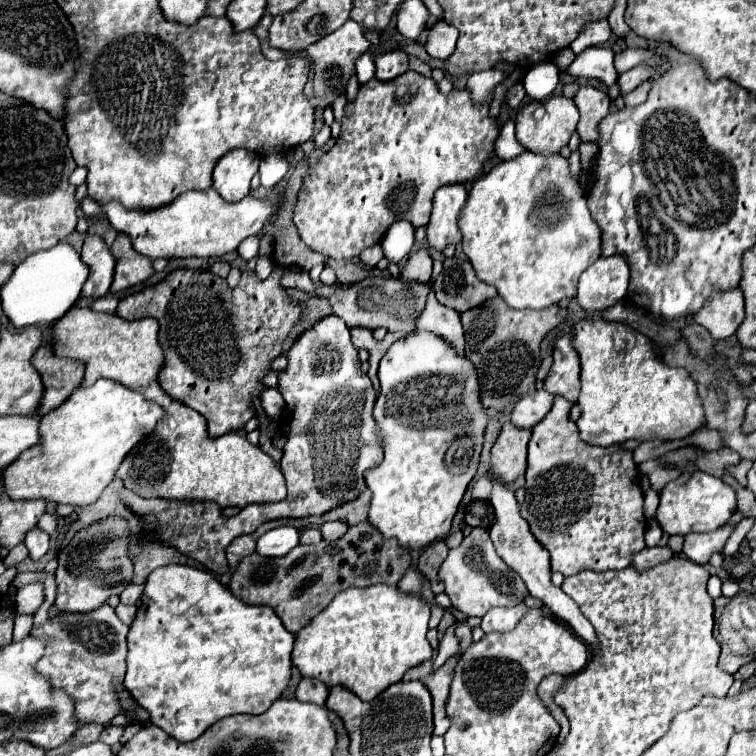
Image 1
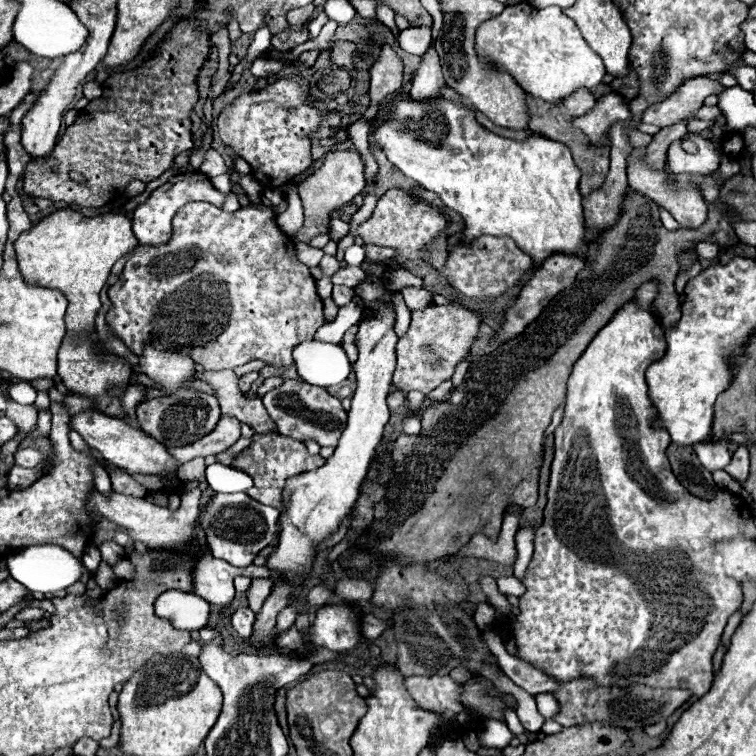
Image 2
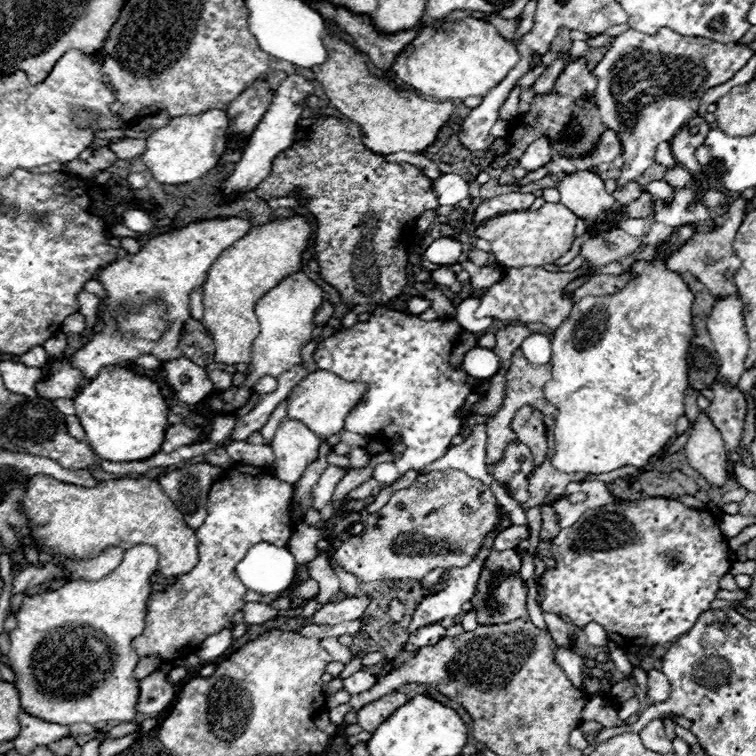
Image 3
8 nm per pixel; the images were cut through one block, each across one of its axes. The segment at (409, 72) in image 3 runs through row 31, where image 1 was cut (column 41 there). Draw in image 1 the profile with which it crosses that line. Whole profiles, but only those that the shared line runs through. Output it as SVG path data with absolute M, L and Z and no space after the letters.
M96 380L88 388L78 388L72 396L42 416L40 444L28 448L10 464L2 476L6 492L14 500L44 498L56 504L88 506L114 480L114 474L128 452L162 420L164 410L142 396L134 388L126 388L114 380Z

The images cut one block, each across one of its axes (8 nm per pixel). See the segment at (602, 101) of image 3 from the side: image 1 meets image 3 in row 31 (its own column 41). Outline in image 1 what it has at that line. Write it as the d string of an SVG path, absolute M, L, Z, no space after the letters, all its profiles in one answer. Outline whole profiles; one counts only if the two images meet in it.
M104 604L98 610L86 614L58 614L44 626L32 630L32 634L50 638L46 654L40 658L36 668L40 674L50 676L56 688L64 688L76 700L76 716L80 722L98 722L106 726L118 714L137 718L142 723L149 722L148 712L136 704L130 706L132 709L124 710L116 692L116 686L126 674L128 626L120 622L114 608Z

